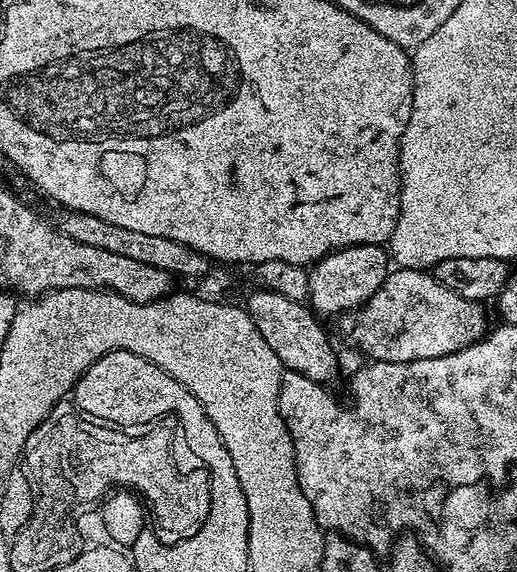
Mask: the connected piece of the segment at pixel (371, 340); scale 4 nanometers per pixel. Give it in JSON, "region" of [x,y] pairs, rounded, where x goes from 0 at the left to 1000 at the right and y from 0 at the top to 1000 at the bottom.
{"region":[[[758,470],[737,503],[721,510],[721,517],[685,544],[669,558],[679,575],[679,598],[712,628],[749,635],[797,635],[799,629],[830,629],[847,622],[872,621],[876,615],[923,600],[946,577],[942,570],[940,537],[923,526],[903,524],[884,510],[874,510],[841,486],[836,477],[820,472]]]}

